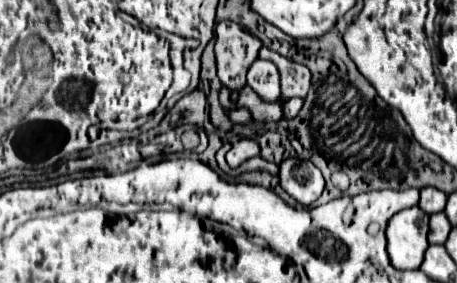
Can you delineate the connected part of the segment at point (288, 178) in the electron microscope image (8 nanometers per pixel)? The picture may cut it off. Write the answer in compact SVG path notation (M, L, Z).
M282 160L278 178L280 186L302 206L310 206L324 190L322 172L310 160Z

